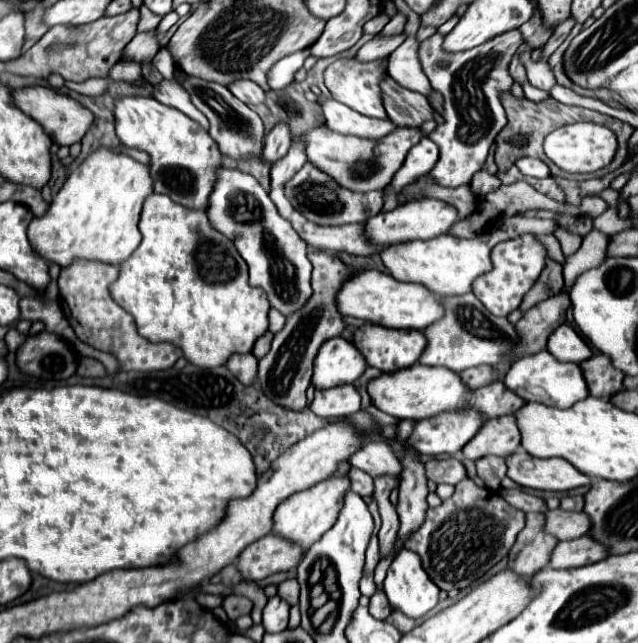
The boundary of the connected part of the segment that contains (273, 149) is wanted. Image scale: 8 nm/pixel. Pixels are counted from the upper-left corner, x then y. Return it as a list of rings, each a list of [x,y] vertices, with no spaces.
[[[279,121],[267,135],[265,135],[265,149],[263,149],[263,161],[267,165],[273,165],[279,157],[287,153],[291,145],[291,131],[285,121]]]

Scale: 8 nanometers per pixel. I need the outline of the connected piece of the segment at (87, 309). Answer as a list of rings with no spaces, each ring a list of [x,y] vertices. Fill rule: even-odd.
[[[75,261],[71,267],[61,271],[61,309],[69,319],[69,325],[73,327],[75,335],[83,343],[99,351],[113,353],[121,361],[123,371],[161,371],[173,367],[173,363],[181,357],[181,349],[173,343],[151,343],[137,333],[135,319],[127,311],[123,311],[109,295],[109,285],[117,277],[119,267],[93,261]]]

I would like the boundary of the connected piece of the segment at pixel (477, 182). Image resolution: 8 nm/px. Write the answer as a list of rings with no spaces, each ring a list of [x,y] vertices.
[[[485,169],[477,171],[477,173],[473,175],[473,179],[471,179],[471,189],[473,189],[473,193],[475,193],[477,197],[485,197],[489,191],[495,191],[499,185],[501,185],[501,181],[497,179],[497,175],[487,173]]]

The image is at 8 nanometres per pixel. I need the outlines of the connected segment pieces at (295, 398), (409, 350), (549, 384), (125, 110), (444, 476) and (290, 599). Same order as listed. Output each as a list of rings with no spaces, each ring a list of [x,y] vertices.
[[[311,251],[309,259],[313,263],[313,295],[303,309],[287,317],[283,331],[279,331],[273,339],[271,351],[259,361],[259,375],[257,375],[261,391],[269,401],[297,413],[307,407],[305,391],[311,383],[313,359],[319,347],[323,345],[323,341],[331,337],[339,337],[341,331],[345,329],[345,323],[341,321],[341,313],[337,313],[335,295],[341,289],[341,285],[347,281],[347,277],[351,277],[351,269],[331,253]]]
[[[361,325],[353,333],[353,343],[367,365],[391,373],[417,363],[427,339],[421,331],[387,329],[381,325]]]
[[[539,351],[535,355],[521,357],[519,361],[515,361],[511,365],[509,373],[505,375],[503,383],[513,393],[523,397],[525,401],[539,401],[543,405],[557,407],[557,409],[567,409],[573,403],[577,403],[579,399],[585,399],[589,395],[579,365],[577,363],[561,363],[547,351]]]
[[[141,95],[123,97],[115,103],[115,125],[117,125],[117,137],[119,137],[121,145],[149,153],[149,173],[153,179],[155,193],[169,195],[171,201],[175,201],[187,209],[203,209],[203,211],[207,209],[209,195],[217,181],[215,171],[221,169],[221,151],[203,127],[195,125],[195,121],[187,119],[187,115],[183,115],[181,111],[167,107],[151,97],[141,97]]]
[[[457,457],[429,459],[425,463],[425,467],[427,467],[427,479],[431,479],[435,483],[457,485],[459,481],[463,481],[467,477],[467,469],[465,469],[463,461]]]
[[[287,579],[279,585],[279,595],[289,603],[297,605],[299,603],[299,583],[295,579]]]

